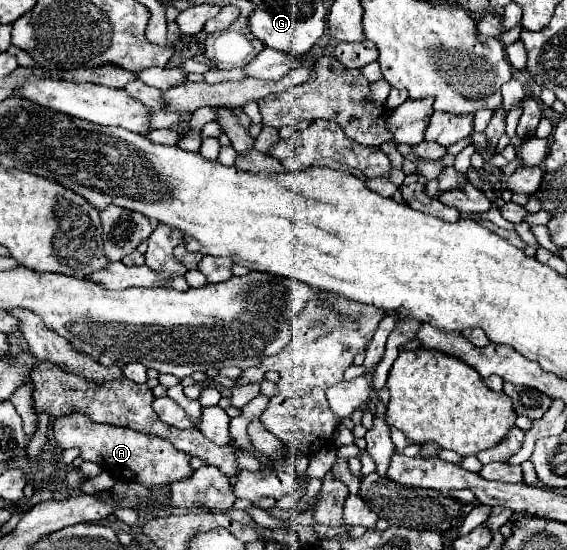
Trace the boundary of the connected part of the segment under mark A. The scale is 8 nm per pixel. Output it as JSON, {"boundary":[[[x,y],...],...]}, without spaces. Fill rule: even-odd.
{"boundary":[[[70,414],[66,418],[56,418],[54,440],[62,450],[78,448],[82,460],[100,464],[116,480],[132,480],[132,482],[136,480],[146,486],[152,486],[152,484],[170,484],[170,482],[176,482],[178,478],[192,474],[192,468],[188,464],[190,456],[176,450],[168,440],[148,436],[128,428],[96,424],[84,414]]]}

